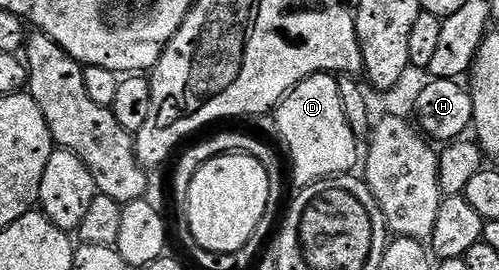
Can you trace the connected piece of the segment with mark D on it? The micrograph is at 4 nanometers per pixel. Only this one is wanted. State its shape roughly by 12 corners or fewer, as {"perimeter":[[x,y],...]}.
{"perimeter":[[328,72],[274,111],[296,187],[347,176],[361,146]]}

